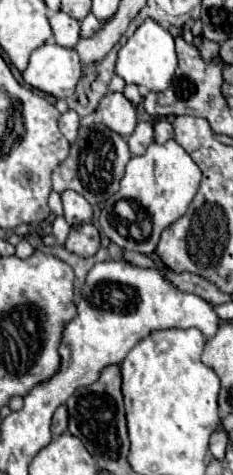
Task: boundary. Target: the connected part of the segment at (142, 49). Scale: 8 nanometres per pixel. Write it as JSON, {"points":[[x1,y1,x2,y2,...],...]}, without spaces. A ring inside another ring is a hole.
{"points":[[146,19,128,39,128,43,118,51,116,75,120,75,126,83,138,85,142,91,166,91,174,77,176,67,178,59,174,51,174,37,156,21]]}

